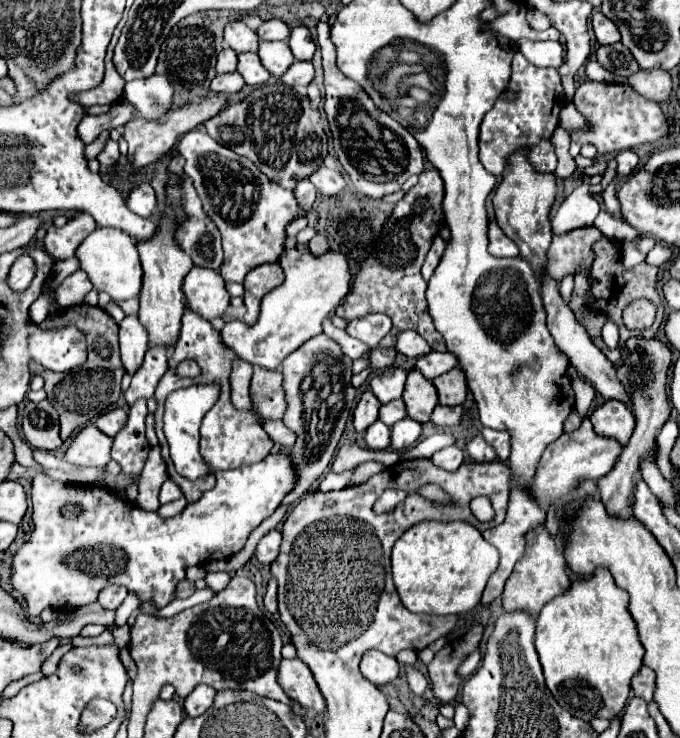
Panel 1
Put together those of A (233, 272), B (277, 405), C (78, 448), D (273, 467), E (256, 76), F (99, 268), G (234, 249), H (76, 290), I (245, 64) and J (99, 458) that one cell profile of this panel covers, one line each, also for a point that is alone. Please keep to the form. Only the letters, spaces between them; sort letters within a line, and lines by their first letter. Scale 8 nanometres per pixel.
A G
B
C J
D
E I
F
H

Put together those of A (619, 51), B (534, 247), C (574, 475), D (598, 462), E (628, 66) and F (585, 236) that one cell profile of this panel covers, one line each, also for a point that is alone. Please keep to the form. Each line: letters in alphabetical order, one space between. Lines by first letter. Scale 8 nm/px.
A E
B
C D
F

